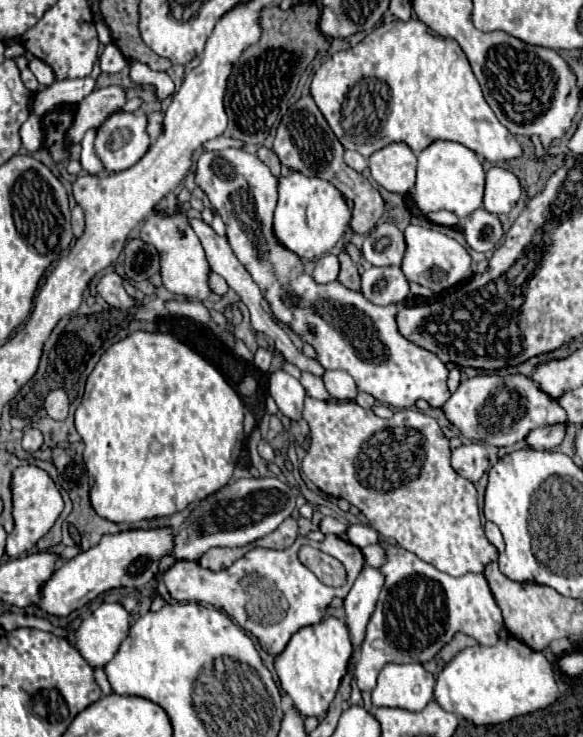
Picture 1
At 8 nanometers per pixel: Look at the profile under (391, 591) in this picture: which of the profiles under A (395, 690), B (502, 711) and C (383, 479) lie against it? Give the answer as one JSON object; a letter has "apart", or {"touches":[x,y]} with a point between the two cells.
{"A":{"touches":[393,663]},"B":{"touches":[488,645]},"C":{"touches":[430,563]}}

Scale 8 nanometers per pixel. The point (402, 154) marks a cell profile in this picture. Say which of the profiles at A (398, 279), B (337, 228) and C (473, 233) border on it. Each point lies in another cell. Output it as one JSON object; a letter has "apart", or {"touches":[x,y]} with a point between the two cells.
{"A":"apart","B":"apart","C":"apart"}

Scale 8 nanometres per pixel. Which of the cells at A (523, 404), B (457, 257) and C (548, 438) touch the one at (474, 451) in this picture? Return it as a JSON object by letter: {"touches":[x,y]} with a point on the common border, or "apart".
{"A":{"touches":[482,442]},"B":"apart","C":"apart"}

